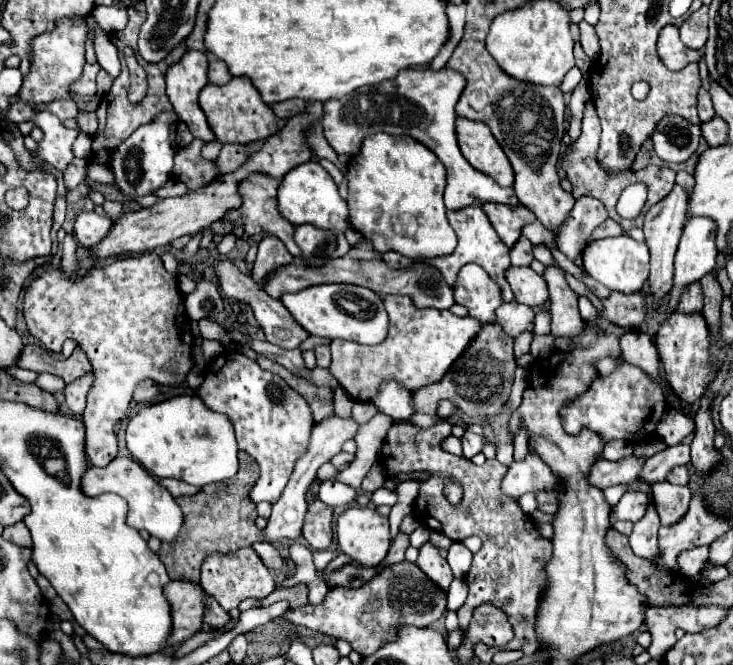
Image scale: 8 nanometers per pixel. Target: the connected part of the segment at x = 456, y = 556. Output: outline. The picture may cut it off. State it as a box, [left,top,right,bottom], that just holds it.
[447,542,473,578]

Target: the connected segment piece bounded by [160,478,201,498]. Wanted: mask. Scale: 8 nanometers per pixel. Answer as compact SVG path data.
M174 478L160 479L160 484L167 488L167 490L169 490L171 495L175 498L182 495L194 495L201 490L199 487L192 486L182 480Z

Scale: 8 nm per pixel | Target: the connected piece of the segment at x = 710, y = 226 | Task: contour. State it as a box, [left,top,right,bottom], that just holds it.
[669,216,717,314]

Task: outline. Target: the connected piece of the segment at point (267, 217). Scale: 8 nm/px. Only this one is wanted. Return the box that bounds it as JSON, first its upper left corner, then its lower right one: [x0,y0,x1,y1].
[225,174,301,258]

